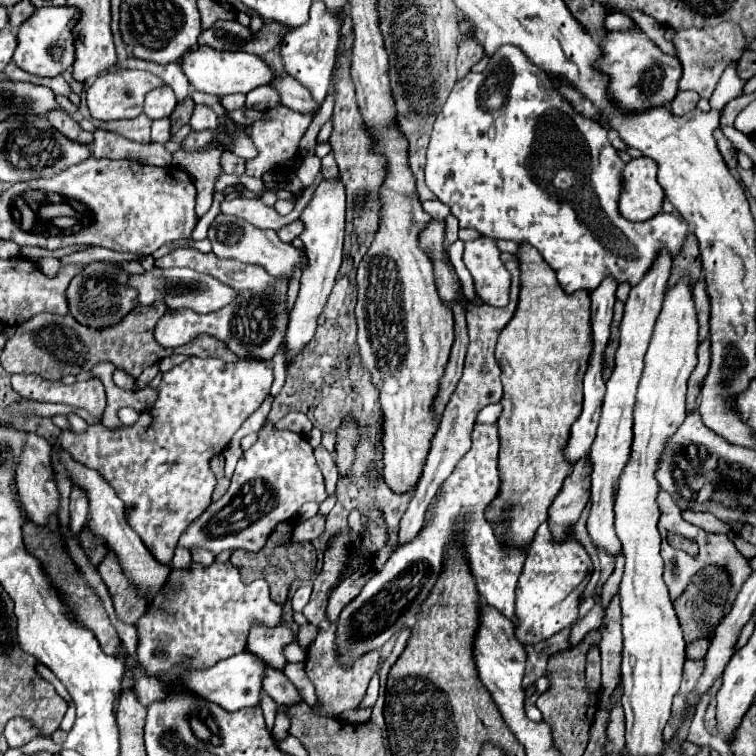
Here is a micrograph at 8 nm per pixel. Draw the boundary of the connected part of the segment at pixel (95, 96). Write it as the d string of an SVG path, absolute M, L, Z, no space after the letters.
M111 69L111 71L101 71L99 77L93 81L93 85L87 89L87 105L89 111L95 119L111 121L111 119L133 119L141 113L143 109L143 99L145 95L161 87L163 81L149 73L149 71L139 71L139 69Z

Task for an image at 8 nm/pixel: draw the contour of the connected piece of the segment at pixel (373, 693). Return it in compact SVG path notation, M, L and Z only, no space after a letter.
M376 673L372 677L367 689L367 693L363 698L363 701L361 701L358 708L364 709L373 707L379 695L379 688L380 688L380 677L379 674Z

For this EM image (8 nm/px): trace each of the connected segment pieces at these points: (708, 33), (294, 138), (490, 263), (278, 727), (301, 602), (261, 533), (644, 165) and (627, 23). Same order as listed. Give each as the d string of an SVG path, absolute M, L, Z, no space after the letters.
M725 21L711 29L683 29L677 31L673 39L677 47L677 57L683 65L683 77L679 81L681 91L697 91L703 99L709 99L721 73L731 61L737 61L747 45L739 25L733 25L731 21Z
M277 105L273 109L267 109L263 119L257 119L251 127L249 127L249 135L253 139L253 145L257 147L257 157L247 159L245 163L245 175L251 177L263 177L267 173L289 173L289 169L285 167L287 161L297 161L299 157L299 143L309 127L309 123L313 121L313 113L297 113L285 105Z
M479 237L477 241L465 243L463 263L473 275L475 293L489 305L501 307L509 301L509 271L499 259L499 249L489 237Z
M277 710L277 715L275 717L275 723L272 731L274 741L286 738L289 735L289 727L290 719L287 714L284 711Z
M301 585L297 591L295 591L295 595L291 597L291 601L293 601L293 607L297 609L297 607L305 607L307 605L307 601L309 601L309 595L311 595L311 585Z
M265 423L257 435L257 443L239 459L227 493L185 529L179 547L189 551L201 547L215 555L227 549L259 551L277 523L291 519L309 501L321 505L327 499L325 479L307 439L293 431L277 429L273 423Z
M649 157L631 159L623 169L623 193L619 211L629 221L647 221L663 205L663 189L657 183L657 165Z
M622 13L608 14L605 19L605 28L610 30L632 30L636 26L636 23L629 16Z

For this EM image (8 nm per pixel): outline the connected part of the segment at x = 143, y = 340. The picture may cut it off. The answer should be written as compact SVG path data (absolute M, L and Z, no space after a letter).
M135 305L129 315L125 315L117 325L109 325L105 329L95 329L73 321L73 317L53 317L49 313L41 313L31 317L25 325L19 325L15 337L7 341L1 365L9 373L37 373L43 379L57 381L63 375L79 375L81 371L89 371L97 361L111 361L117 369L125 369L133 377L139 377L141 371L171 353L185 353L195 357L219 357L223 361L241 361L223 341L211 335L197 335L195 341L165 349L155 341L155 323L167 313L166 305L153 305L153 309L145 309L143 305Z

